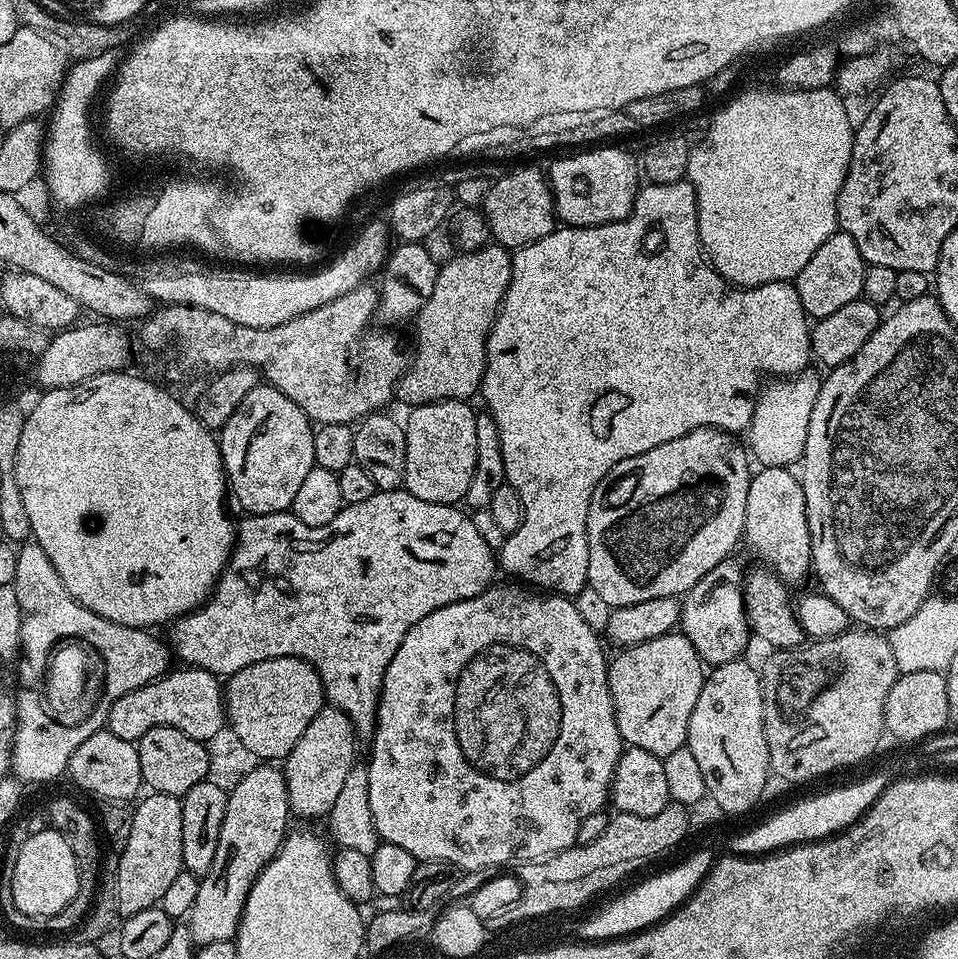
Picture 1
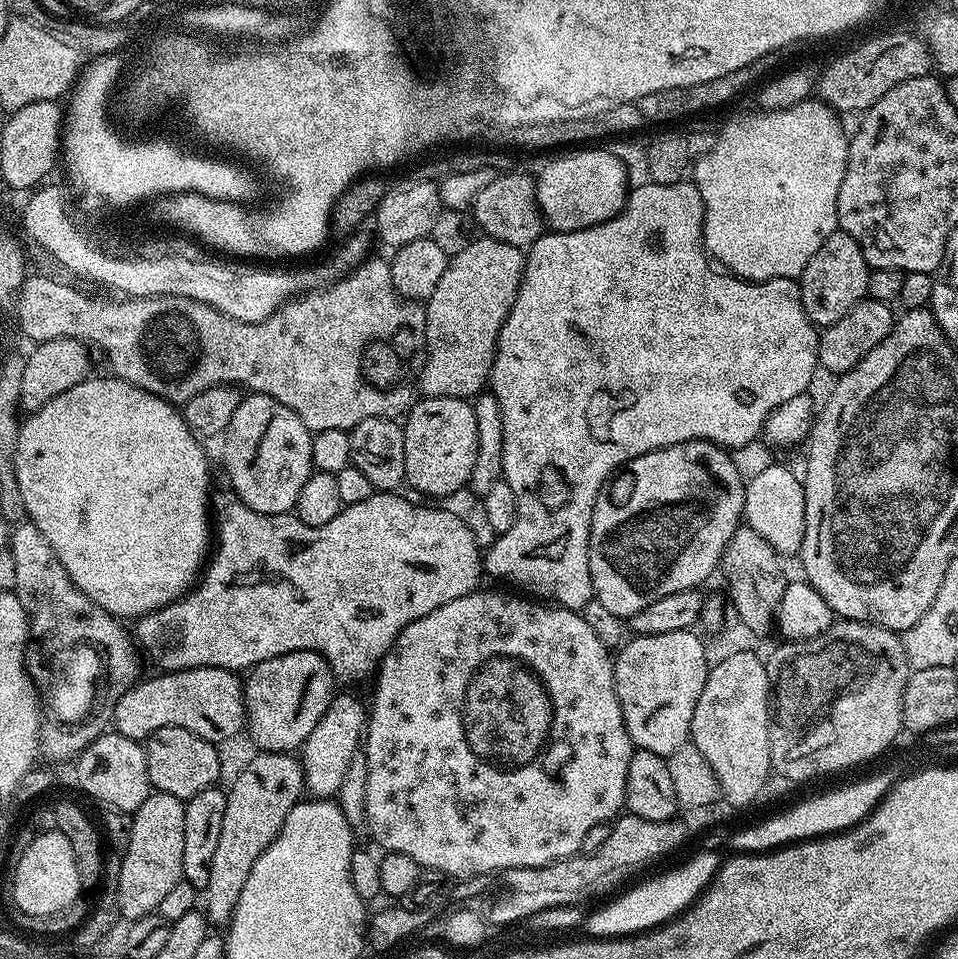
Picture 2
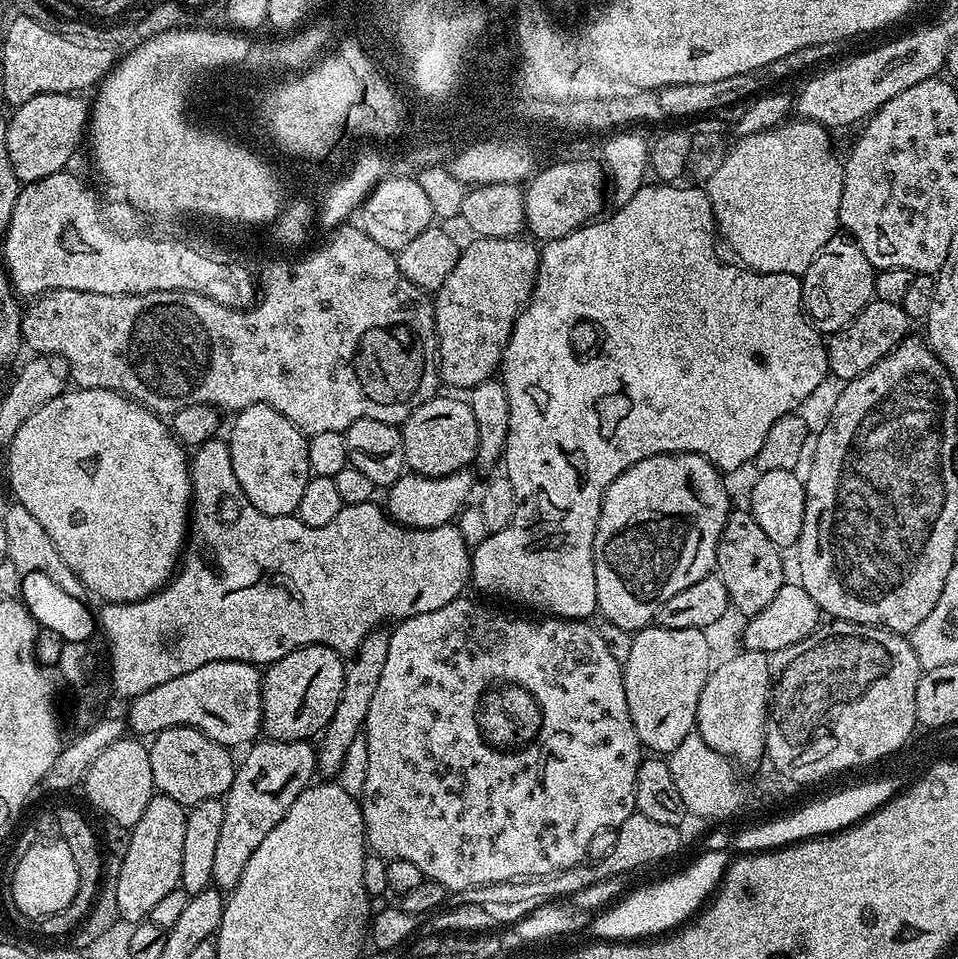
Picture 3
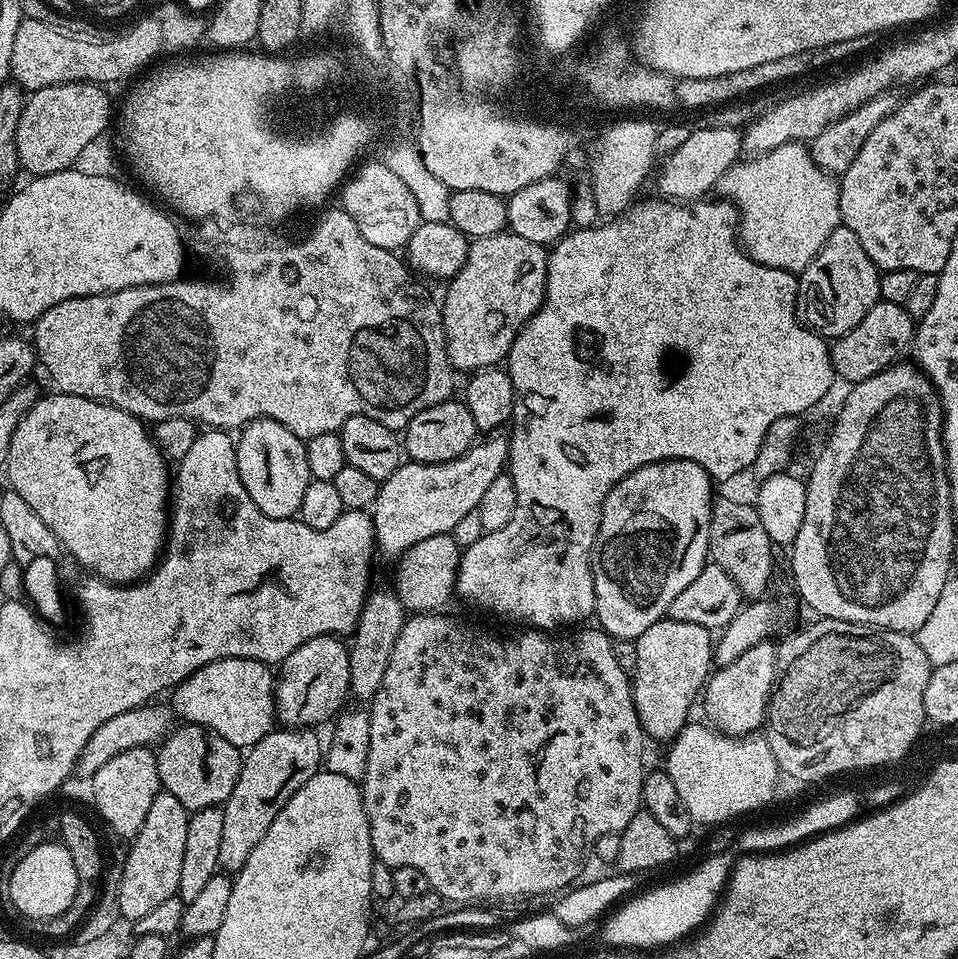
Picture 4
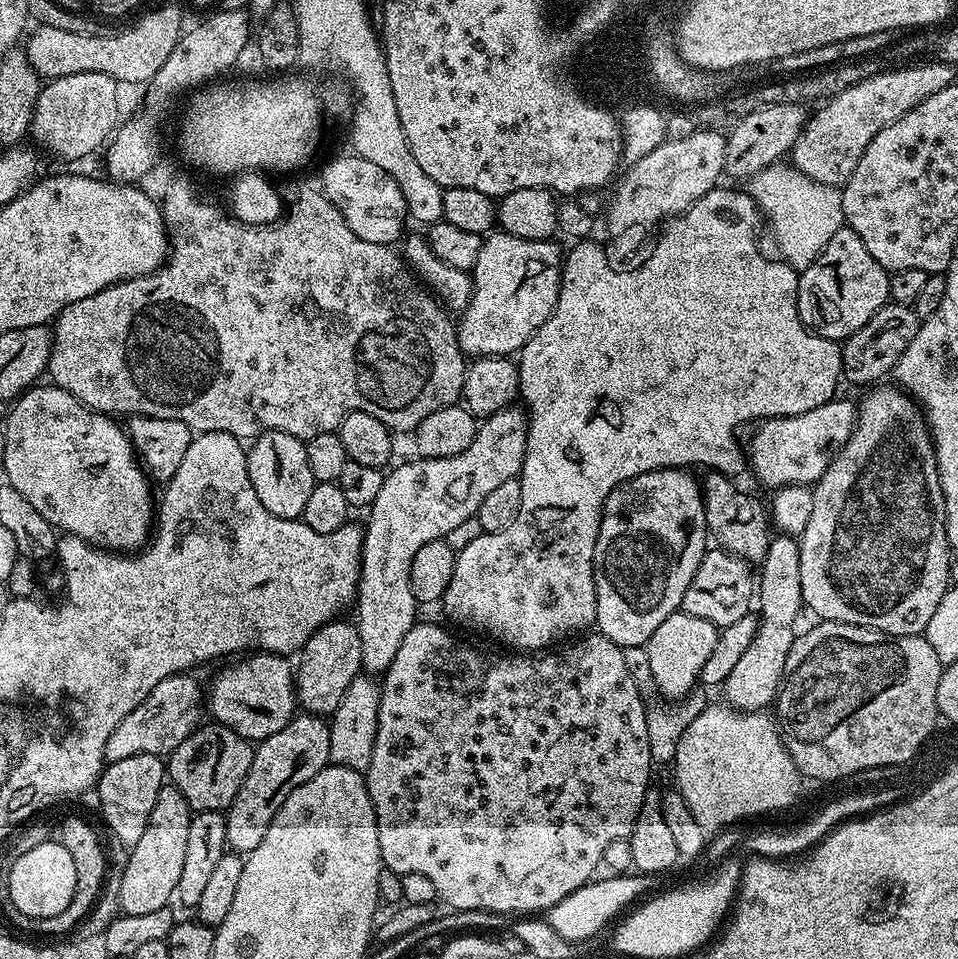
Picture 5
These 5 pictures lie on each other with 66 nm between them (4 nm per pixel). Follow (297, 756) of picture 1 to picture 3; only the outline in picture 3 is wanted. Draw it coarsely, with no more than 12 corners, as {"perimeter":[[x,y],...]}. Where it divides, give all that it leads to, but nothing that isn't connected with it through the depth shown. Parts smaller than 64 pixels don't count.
{"perimeter":[[389,633],[367,636],[344,674],[342,698],[316,748],[337,775],[361,735],[386,662]]}

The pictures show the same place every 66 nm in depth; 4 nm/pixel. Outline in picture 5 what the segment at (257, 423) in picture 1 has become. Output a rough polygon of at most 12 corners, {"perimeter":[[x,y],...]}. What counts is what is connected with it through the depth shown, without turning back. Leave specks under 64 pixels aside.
{"perimeter":[[263,432],[250,486],[278,518],[301,519],[317,484],[305,441]]}

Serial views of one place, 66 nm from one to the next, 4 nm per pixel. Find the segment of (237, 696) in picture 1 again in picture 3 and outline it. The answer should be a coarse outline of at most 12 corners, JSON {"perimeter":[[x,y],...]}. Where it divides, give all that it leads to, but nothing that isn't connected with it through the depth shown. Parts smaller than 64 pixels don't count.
{"perimeter":[[307,644],[267,665],[263,735],[319,737],[345,657]]}

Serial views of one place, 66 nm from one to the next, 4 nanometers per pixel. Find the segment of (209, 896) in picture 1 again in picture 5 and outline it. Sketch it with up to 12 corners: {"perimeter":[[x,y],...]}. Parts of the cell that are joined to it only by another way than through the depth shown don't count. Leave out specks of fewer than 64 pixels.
{"perimeter":[[297,714],[255,745],[226,809],[247,854],[298,786],[330,761],[327,719]]}

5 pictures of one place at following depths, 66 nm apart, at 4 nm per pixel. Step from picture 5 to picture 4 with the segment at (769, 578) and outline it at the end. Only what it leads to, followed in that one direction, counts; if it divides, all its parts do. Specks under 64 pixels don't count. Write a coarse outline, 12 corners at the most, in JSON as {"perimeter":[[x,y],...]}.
{"perimeter":[[750,646],[704,686],[719,731],[761,723],[778,648]]}

